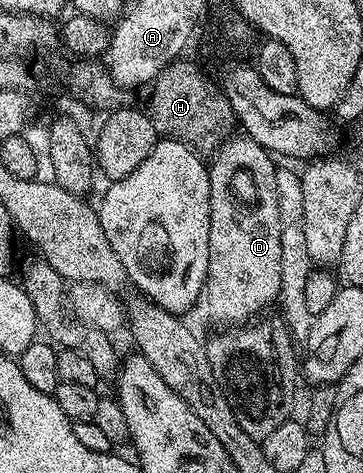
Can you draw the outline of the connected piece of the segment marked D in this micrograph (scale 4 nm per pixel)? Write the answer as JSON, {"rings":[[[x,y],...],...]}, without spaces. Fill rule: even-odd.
{"rings":[[[233,135],[221,143],[220,148],[211,154],[208,165],[210,179],[210,259],[208,260],[208,281],[204,285],[202,305],[208,308],[208,317],[216,327],[235,327],[259,318],[267,305],[277,304],[279,284],[282,282],[282,223],[278,211],[278,191],[276,190],[277,162],[273,154],[263,149],[247,135]],[[239,169],[252,172],[252,185],[260,196],[256,209],[247,213],[236,206],[232,194],[232,180]]]}

